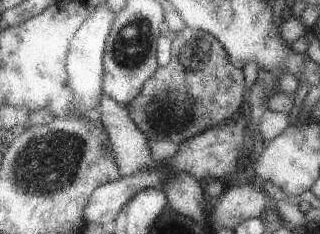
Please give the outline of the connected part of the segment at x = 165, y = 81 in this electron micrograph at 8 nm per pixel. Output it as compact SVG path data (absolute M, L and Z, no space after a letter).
M186 27L176 35L171 53L173 53L171 62L163 67L158 67L155 73L145 81L137 97L126 106L131 120L150 140L170 140L177 144L183 144L187 139L221 124L221 121L231 119L240 109L244 109L246 97L244 75L247 71L232 65L225 49L211 35Z

